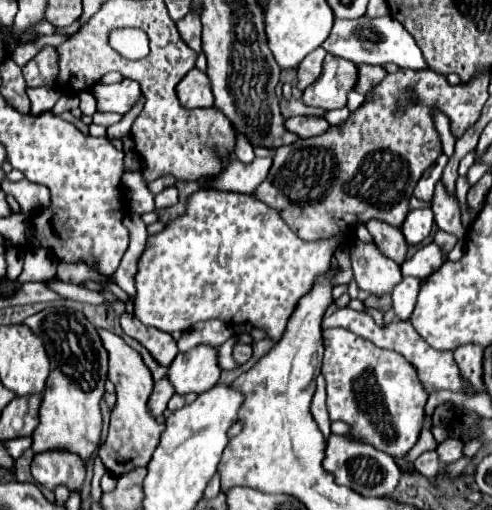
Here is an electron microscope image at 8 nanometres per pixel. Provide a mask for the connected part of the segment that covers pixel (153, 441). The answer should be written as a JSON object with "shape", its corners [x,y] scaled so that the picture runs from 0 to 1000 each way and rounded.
{"shape":[[[197,643],[197,651],[209,667],[213,686],[222,690],[222,745],[234,753],[238,765],[238,792],[226,808],[222,851],[197,890],[226,929],[246,933],[274,914],[299,914],[323,871],[323,855],[335,843],[335,831],[319,827],[299,808],[299,780],[311,765],[311,741],[303,722],[291,714],[291,702],[234,651],[209,643]]]}

